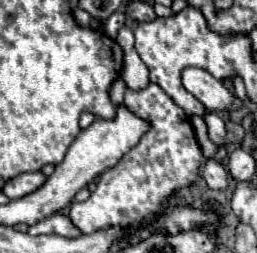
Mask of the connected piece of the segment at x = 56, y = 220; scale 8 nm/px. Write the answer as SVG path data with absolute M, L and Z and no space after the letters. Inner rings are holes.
M55 213L43 221L39 221L37 225L28 228L29 235L55 234L63 235L63 237L77 237L81 235L81 231L77 231L77 227L73 227L71 219L63 213Z

